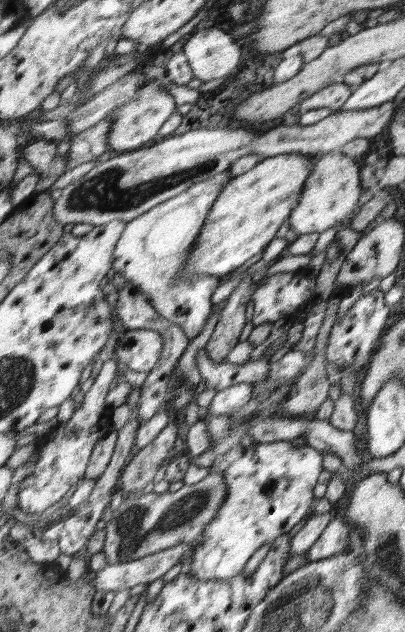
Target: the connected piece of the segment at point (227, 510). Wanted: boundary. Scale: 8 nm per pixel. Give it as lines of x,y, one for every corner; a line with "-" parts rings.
290,441
258,444
248,450
238,446
218,457
210,467
211,472
225,475
229,495
190,555
188,574
198,580
237,577
258,547
289,533
316,504
312,489
325,469
322,467
323,454
308,445
298,448

